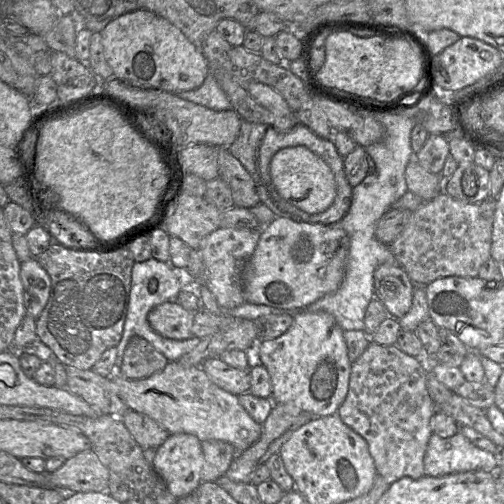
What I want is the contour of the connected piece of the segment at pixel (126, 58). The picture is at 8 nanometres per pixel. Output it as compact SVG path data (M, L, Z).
M137 9L135 11L128 12L117 18L114 18L107 24L107 26L100 32L100 34L102 37L105 58L109 66L113 70L113 76L132 86L136 86L139 88L153 88L169 93L178 93L181 91L188 91L199 88L203 84L206 76L209 74L209 64L207 59L203 55L201 49L196 47L192 42L190 42L188 38L181 32L181 30L178 29L175 25L170 23L165 18L148 10Z

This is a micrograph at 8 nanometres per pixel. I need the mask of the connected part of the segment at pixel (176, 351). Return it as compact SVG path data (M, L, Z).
M150 258L144 262L135 262L131 272L131 288L127 312L123 327L123 334L117 347L116 370L122 362L124 350L129 340L139 336L148 341L157 351L162 353L168 362L176 361L184 354L193 350L201 338L192 337L185 340L169 339L155 332L147 319L148 313L156 306L175 301L179 291L184 287L183 274L175 270L170 262L158 261Z

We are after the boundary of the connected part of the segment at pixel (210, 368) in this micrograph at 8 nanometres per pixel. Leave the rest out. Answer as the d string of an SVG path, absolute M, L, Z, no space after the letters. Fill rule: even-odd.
M207 357L200 367L209 379L218 387L234 395L249 392L250 374L249 370L231 367L221 361L219 357Z

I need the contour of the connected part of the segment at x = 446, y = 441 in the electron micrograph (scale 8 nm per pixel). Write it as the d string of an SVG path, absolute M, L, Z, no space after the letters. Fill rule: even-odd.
M460 432L448 438L432 433L423 465L424 475L440 477L477 470L491 472L496 467L496 459L492 453L478 448Z

